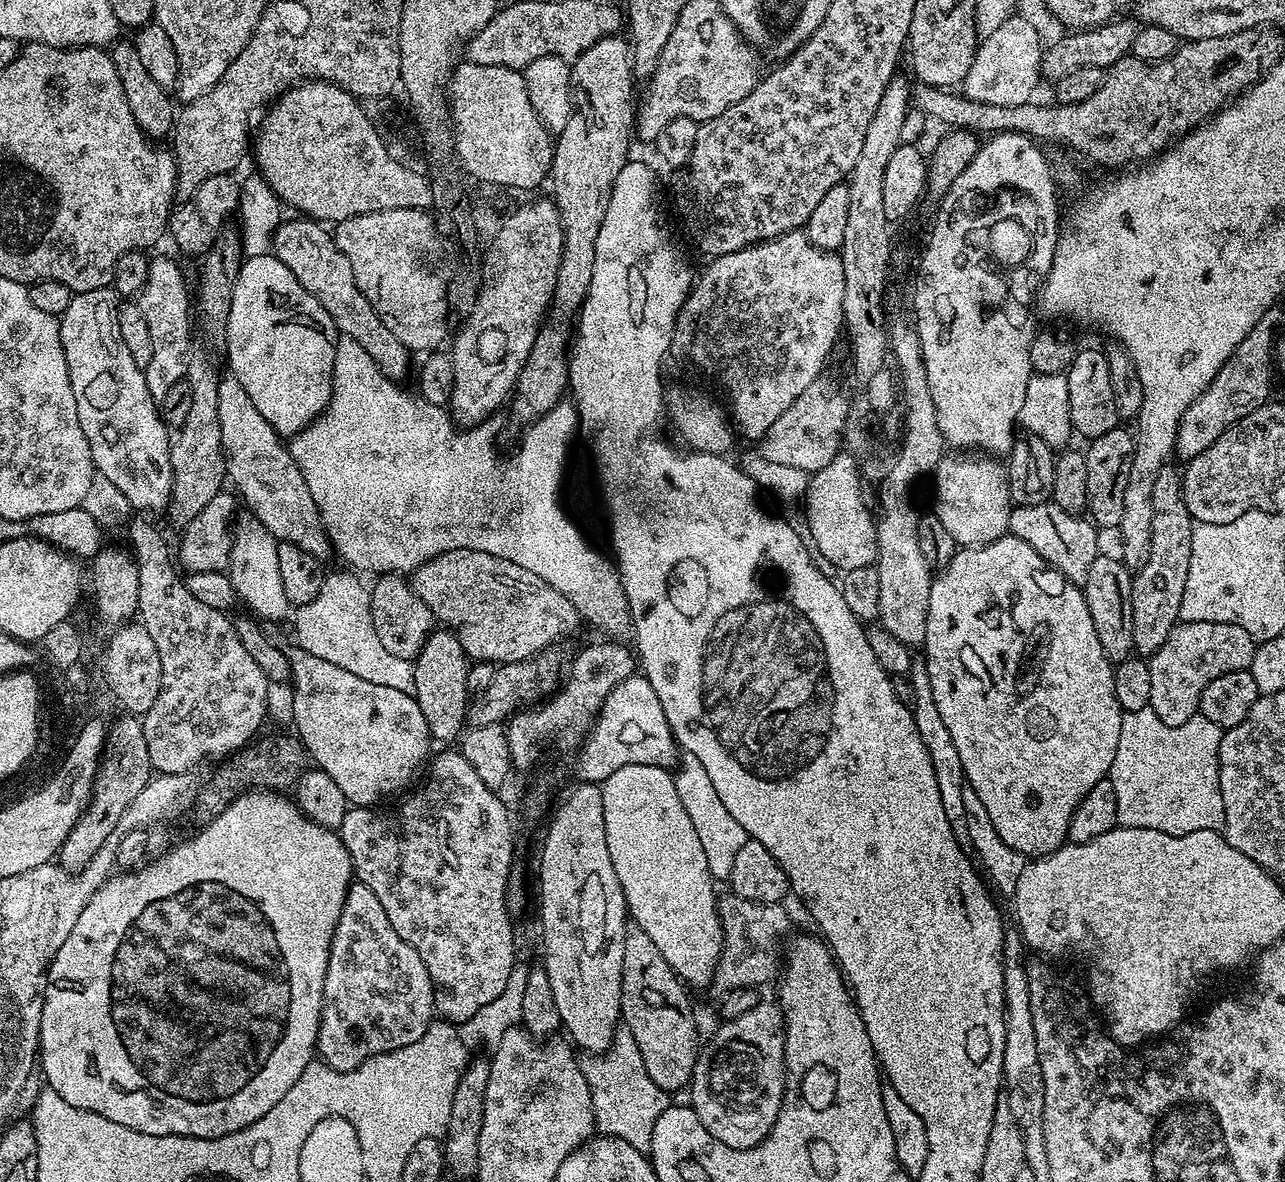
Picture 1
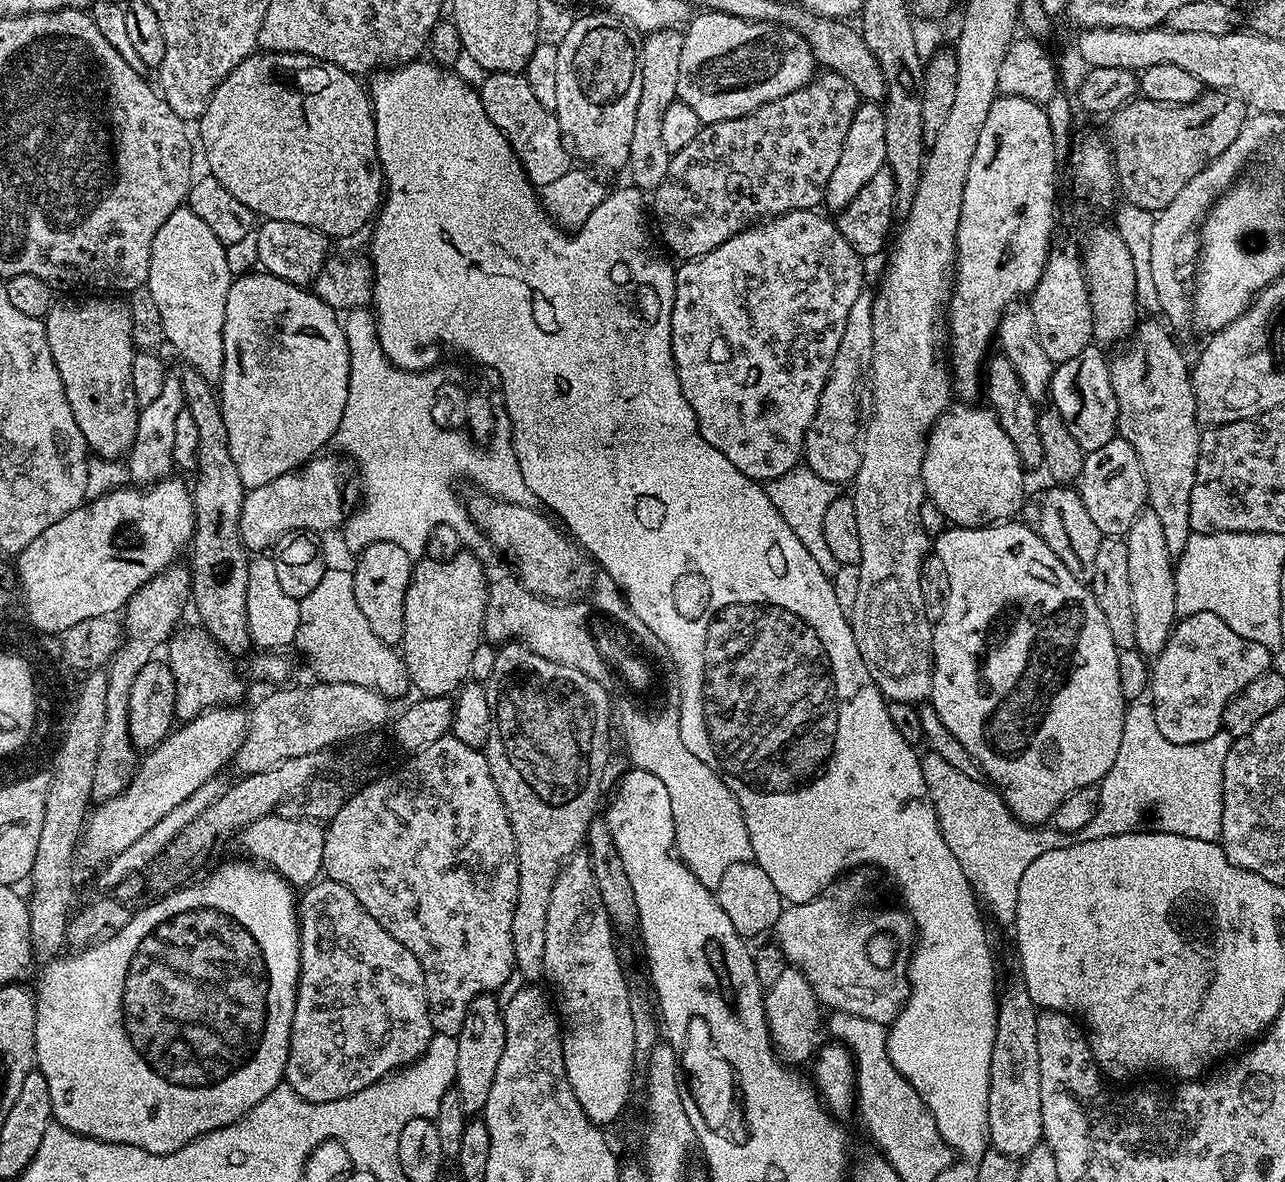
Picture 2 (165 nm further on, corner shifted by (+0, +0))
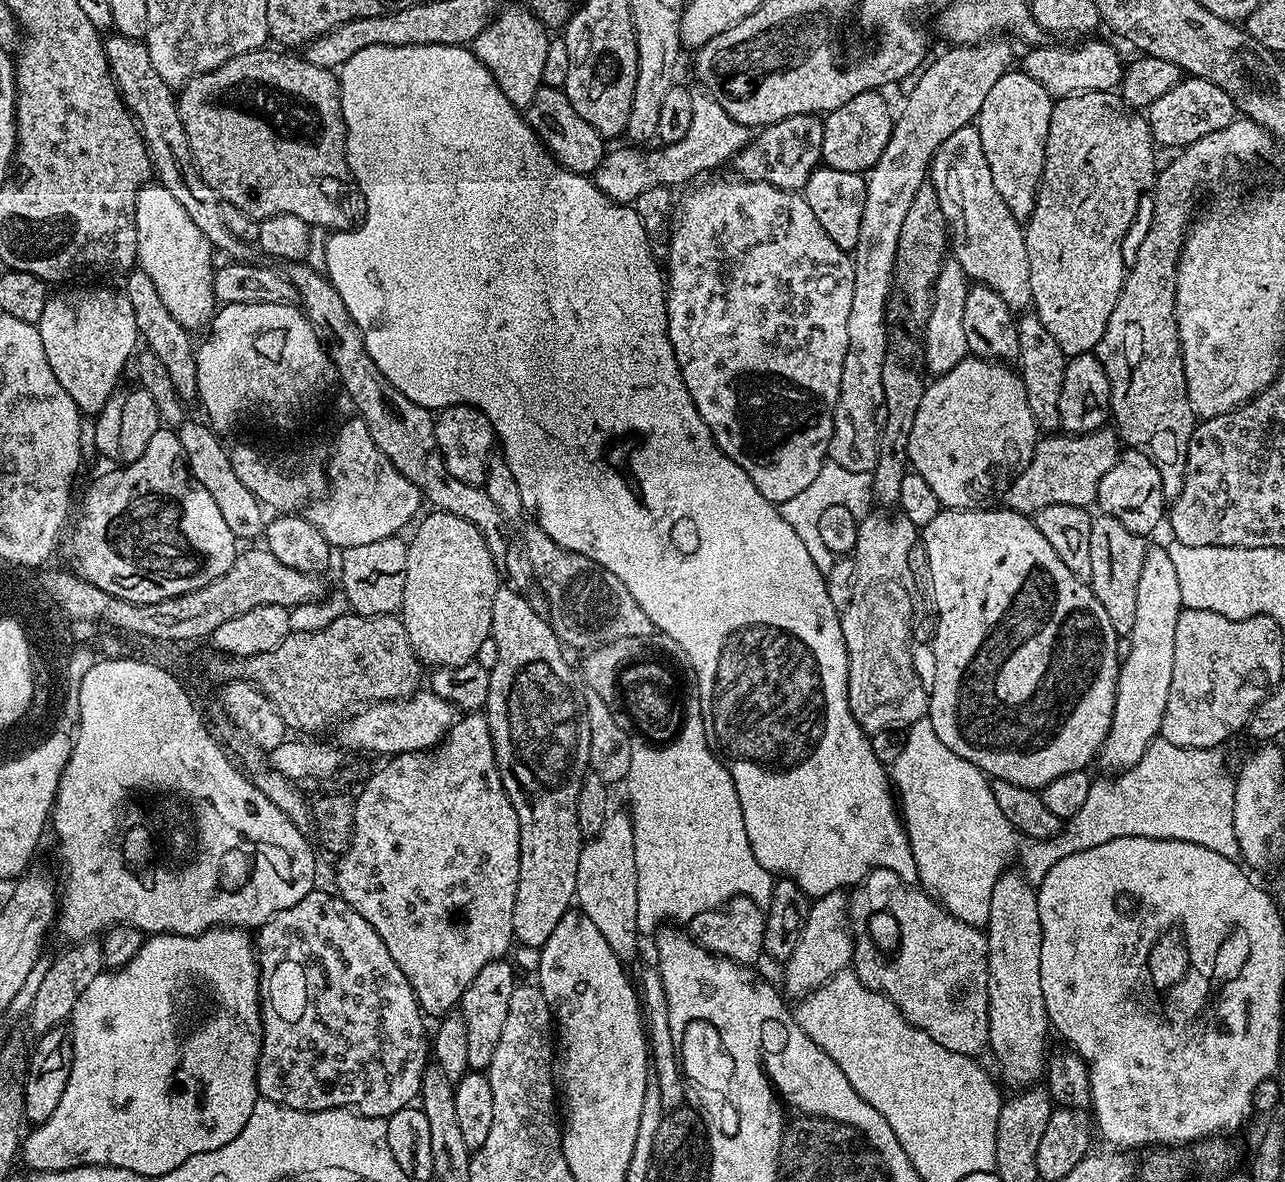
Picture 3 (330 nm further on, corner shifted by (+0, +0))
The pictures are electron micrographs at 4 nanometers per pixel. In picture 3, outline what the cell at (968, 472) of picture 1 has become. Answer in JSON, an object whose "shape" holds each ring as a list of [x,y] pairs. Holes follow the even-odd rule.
{"shape":[[[971,354],[958,362],[954,370],[941,373],[933,380],[936,381],[933,384],[931,381],[924,389],[918,414],[914,414],[914,430],[910,430],[908,462],[911,471],[926,480],[945,509],[987,505],[991,501],[988,499],[1000,487],[1001,491],[1015,473],[1024,471],[1038,443],[1034,414],[1030,414],[1030,402],[1026,402],[1026,386],[1015,367]]]}

